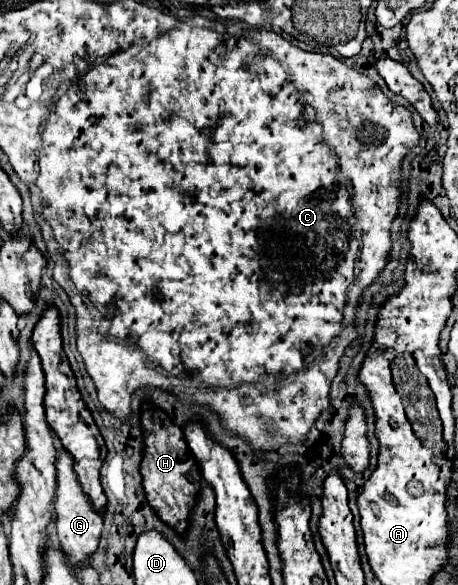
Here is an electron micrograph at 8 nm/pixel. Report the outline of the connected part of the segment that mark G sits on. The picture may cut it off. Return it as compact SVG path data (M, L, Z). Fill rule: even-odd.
M54 435L58 457L56 457L56 477L58 477L58 487L56 487L56 521L58 521L58 539L60 547L68 553L68 563L76 569L82 563L86 563L88 555L92 555L98 547L98 539L102 533L102 515L92 507L90 497L82 491L82 485L74 473L74 459L72 455L62 447L60 439Z

